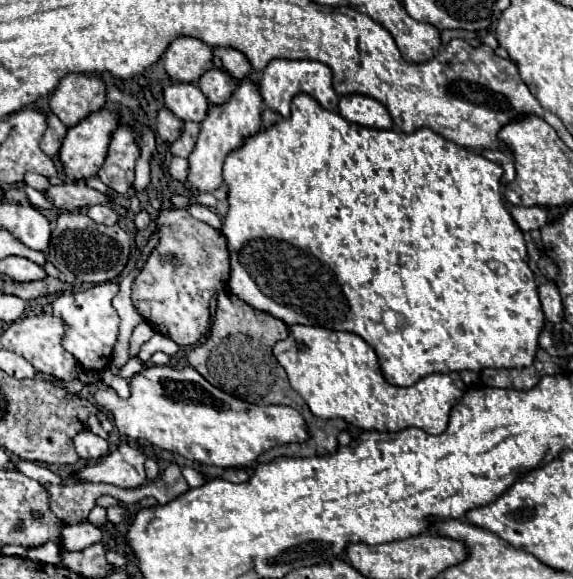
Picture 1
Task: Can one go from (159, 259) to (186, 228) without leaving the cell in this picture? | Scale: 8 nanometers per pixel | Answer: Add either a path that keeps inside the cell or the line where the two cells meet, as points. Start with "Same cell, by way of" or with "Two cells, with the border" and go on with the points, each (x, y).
Same cell, by way of (188, 258)

